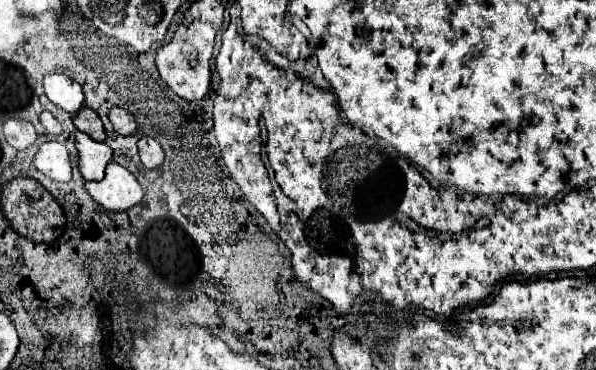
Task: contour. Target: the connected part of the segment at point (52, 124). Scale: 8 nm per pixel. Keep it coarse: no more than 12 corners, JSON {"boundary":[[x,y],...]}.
{"boundary":[[50,111],[40,115],[40,123],[48,133],[62,133],[60,123]]}

